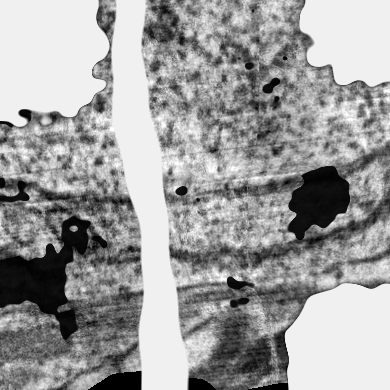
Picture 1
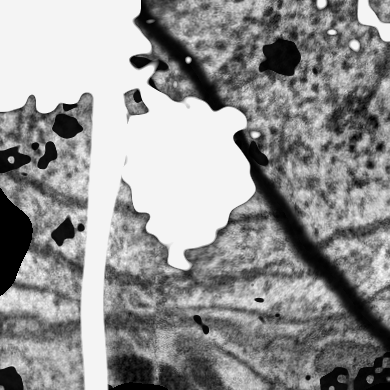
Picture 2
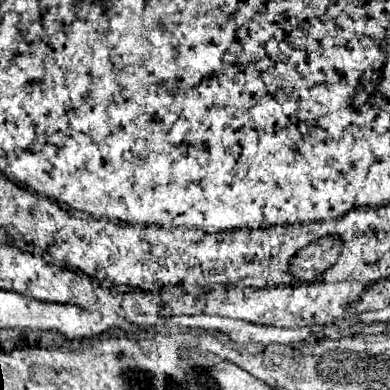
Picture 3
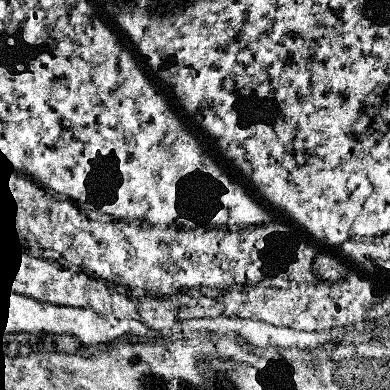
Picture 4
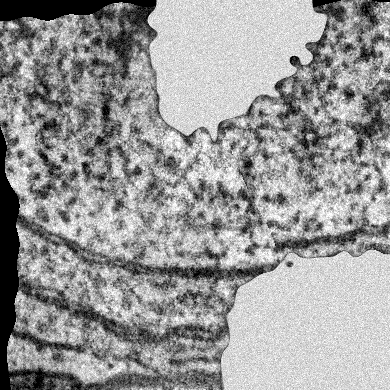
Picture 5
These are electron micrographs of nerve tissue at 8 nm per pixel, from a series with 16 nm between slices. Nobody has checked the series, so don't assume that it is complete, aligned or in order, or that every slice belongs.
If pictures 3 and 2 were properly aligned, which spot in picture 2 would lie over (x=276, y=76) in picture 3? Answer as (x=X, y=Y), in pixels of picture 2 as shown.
(x=271, y=92)

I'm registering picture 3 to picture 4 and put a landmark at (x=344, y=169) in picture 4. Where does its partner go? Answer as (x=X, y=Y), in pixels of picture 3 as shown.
(x=346, y=140)

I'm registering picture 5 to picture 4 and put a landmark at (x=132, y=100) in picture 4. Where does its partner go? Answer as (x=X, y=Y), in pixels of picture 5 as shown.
(x=119, y=150)

